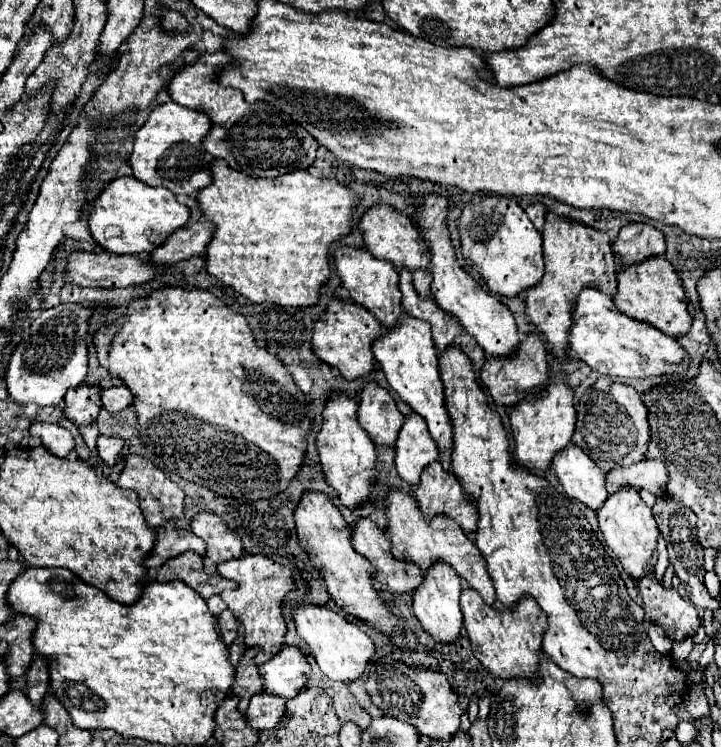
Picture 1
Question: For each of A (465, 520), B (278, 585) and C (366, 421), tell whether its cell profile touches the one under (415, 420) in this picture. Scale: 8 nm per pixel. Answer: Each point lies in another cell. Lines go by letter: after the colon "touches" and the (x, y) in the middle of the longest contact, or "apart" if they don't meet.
A: touches (422, 472)
B: apart
C: touches (398, 432)

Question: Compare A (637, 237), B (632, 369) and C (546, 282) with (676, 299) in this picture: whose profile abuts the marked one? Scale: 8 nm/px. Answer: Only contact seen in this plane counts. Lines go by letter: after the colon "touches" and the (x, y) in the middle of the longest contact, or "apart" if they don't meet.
A: touches (642, 260)
B: touches (640, 319)
C: touches (616, 281)

